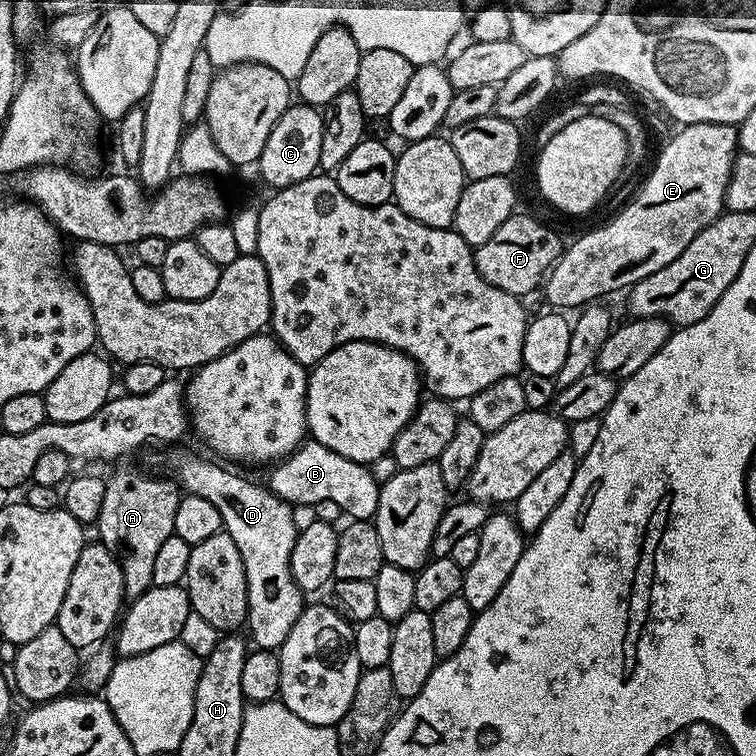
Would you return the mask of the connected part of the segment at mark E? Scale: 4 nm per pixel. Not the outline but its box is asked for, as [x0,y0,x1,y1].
[542,124,738,310]

